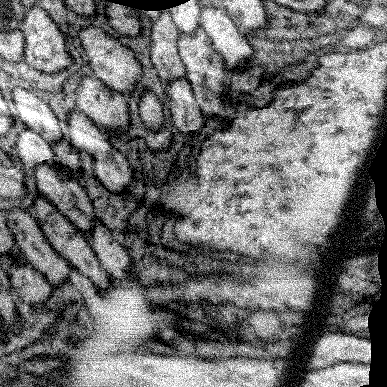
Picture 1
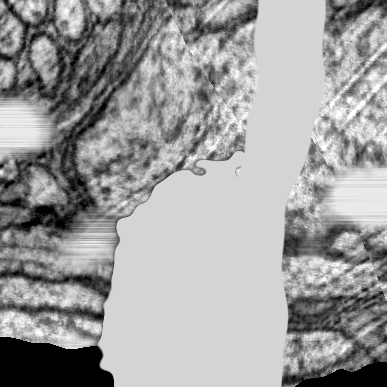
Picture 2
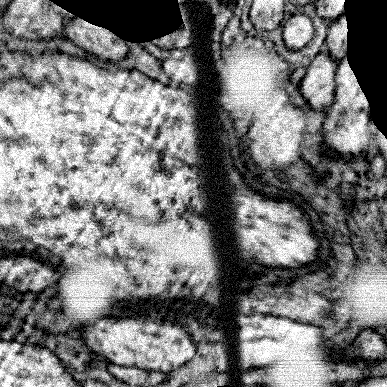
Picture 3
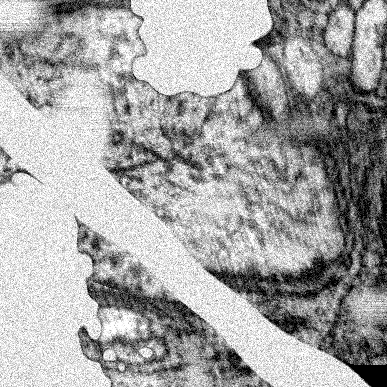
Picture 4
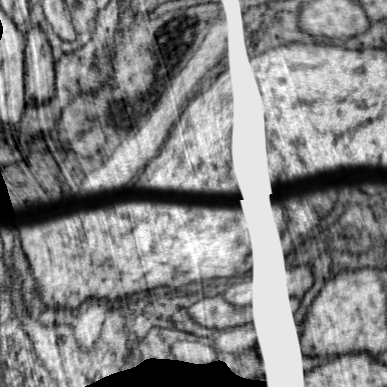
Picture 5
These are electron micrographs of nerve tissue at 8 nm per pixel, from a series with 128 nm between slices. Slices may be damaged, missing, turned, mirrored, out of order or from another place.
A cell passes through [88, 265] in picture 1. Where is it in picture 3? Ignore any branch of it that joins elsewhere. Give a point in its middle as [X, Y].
[349, 130]

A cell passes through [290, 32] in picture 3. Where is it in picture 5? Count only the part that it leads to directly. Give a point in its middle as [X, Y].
[58, 15]

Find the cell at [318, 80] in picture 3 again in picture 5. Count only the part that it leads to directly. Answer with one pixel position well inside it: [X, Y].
[38, 58]

